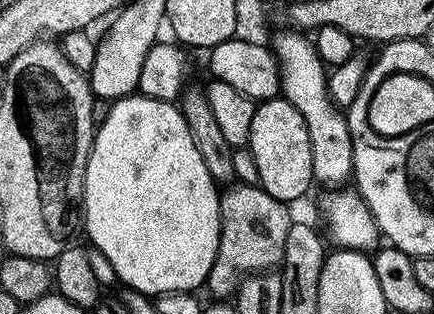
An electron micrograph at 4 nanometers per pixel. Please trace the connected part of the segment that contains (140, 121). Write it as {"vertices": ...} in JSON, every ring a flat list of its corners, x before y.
{"vertices":[[134,94,125,99,116,99,110,104,111,112,102,116,95,132,95,142,91,144,91,156,87,158,87,172,83,182,82,210,85,212,85,227,95,242,95,247,111,262,111,267,127,282,126,286,133,291,141,291,148,297,158,297,167,291,194,292,195,287,202,288,217,253,219,244,219,196,217,184,209,177,209,169,205,169,205,161,201,161,201,153,197,153,197,145,193,145,193,137,189,133,189,125,185,121,182,110,174,102,166,99,150,99,147,95]]}

